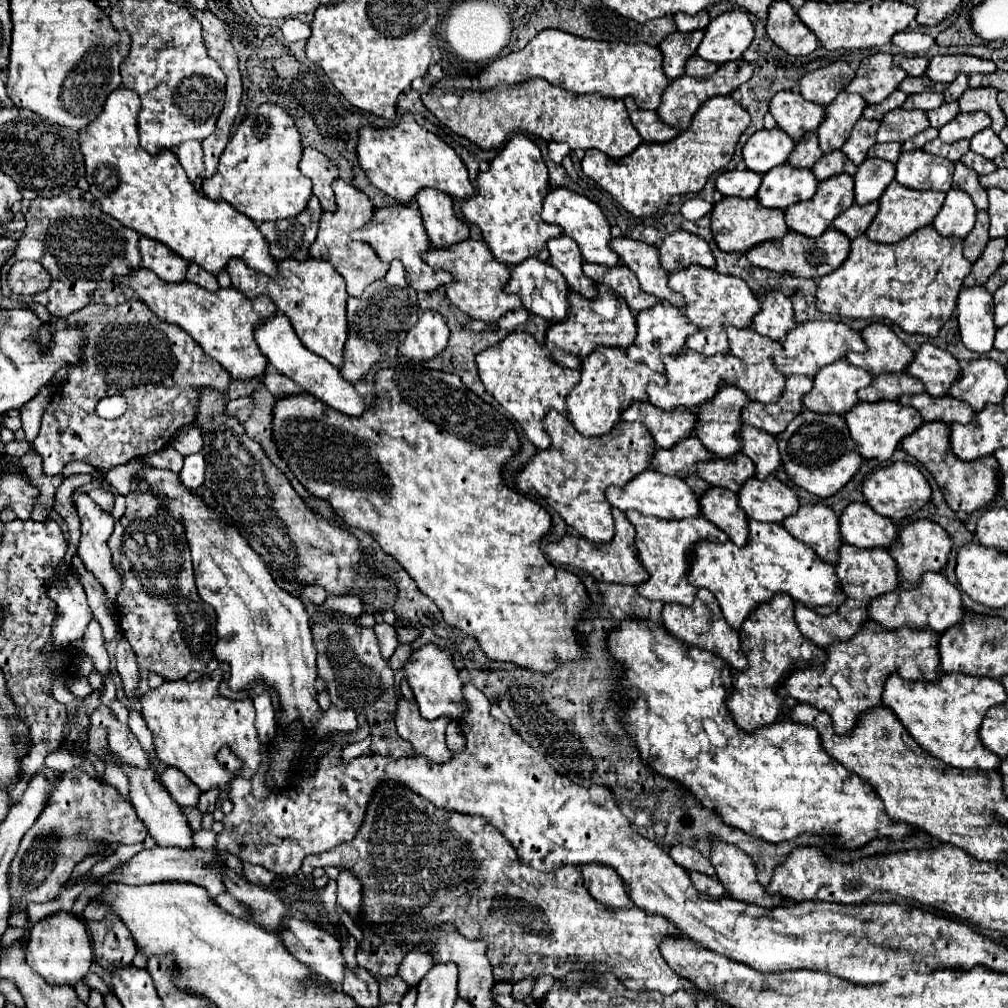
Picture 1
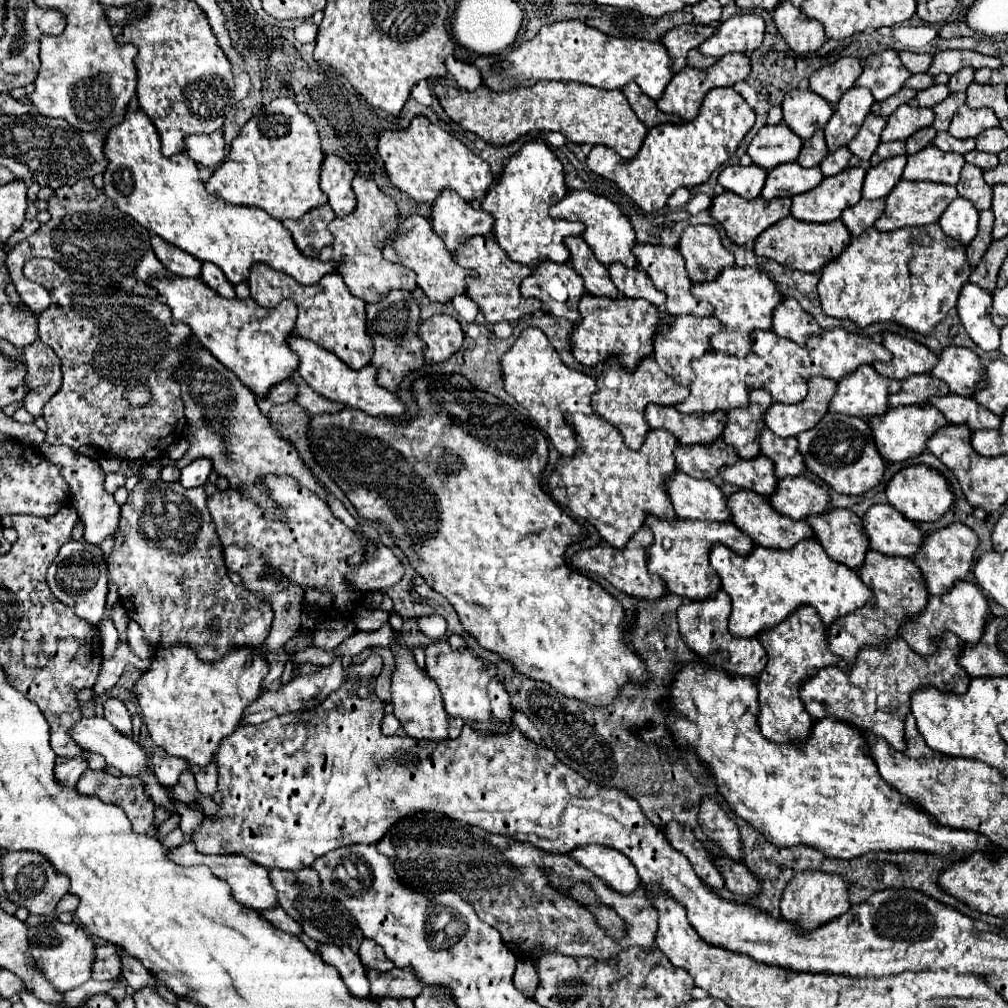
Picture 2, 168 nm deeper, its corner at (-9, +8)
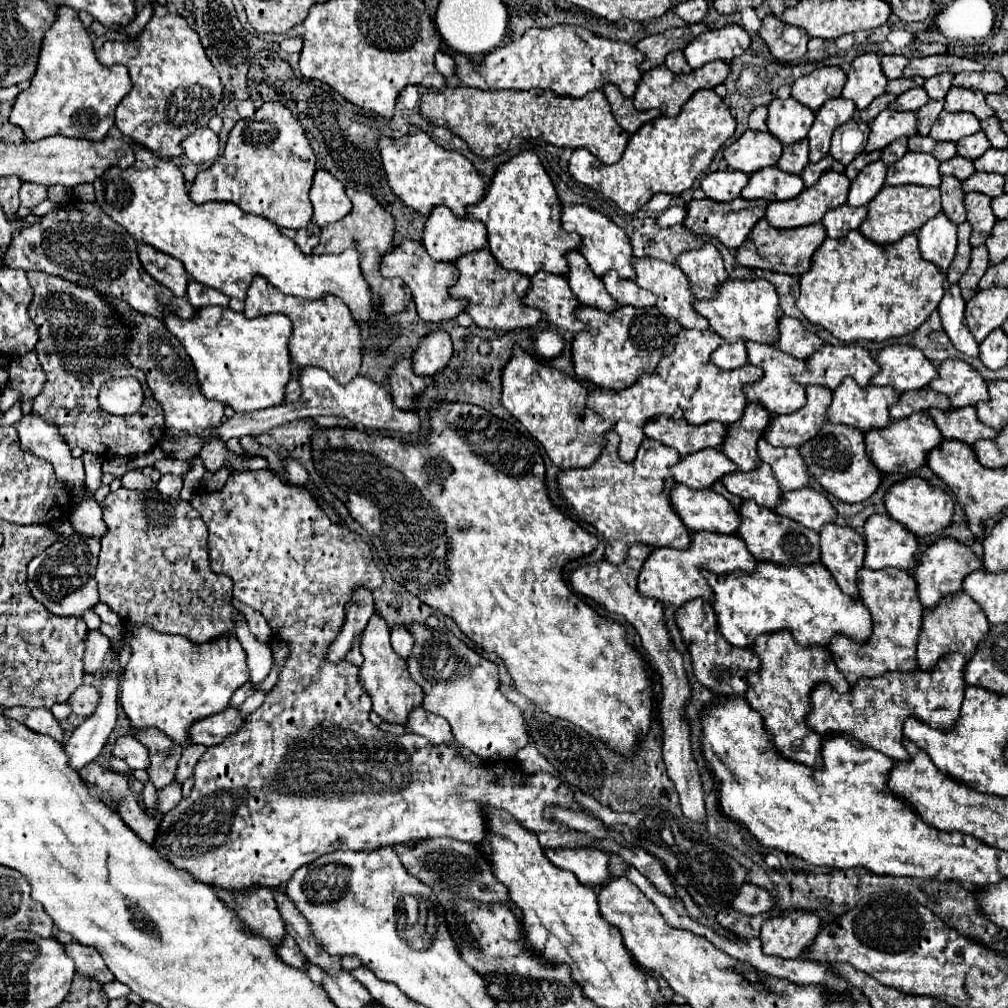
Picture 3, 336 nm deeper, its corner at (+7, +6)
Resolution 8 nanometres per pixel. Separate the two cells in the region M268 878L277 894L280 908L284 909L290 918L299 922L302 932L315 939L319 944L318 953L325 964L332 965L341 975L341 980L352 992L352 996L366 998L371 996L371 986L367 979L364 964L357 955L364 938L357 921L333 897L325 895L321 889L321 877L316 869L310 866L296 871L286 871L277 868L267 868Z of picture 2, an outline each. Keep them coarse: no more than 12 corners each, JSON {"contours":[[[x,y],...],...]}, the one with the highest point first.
{"contours":[[[310,866],[267,868],[280,908],[318,943],[359,950],[357,921]],[[319,943],[352,996],[371,996],[364,964],[348,946]]]}

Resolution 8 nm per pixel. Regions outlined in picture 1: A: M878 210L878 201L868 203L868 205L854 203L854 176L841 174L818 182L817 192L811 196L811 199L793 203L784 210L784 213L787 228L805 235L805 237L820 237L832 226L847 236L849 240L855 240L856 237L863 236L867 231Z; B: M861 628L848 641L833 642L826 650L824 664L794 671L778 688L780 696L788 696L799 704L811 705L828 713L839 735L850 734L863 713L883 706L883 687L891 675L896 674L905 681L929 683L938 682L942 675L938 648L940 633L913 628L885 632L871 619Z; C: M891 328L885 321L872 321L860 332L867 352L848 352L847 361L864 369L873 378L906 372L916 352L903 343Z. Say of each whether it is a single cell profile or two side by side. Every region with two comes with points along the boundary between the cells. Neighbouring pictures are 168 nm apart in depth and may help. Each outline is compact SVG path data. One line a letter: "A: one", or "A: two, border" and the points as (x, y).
A: two, border (853, 201), (831, 222), (832, 225)
B: one
C: one

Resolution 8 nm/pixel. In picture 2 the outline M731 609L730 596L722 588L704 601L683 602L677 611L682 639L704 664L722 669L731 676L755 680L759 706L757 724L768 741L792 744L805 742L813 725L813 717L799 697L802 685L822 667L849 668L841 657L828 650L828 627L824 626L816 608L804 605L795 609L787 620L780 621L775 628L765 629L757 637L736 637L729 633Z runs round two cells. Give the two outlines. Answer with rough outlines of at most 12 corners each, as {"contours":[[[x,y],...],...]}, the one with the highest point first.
{"contours":[[[722,588],[677,611],[680,634],[704,664],[755,680],[768,661],[757,637],[729,633]],[[804,605],[757,636],[768,657],[755,679],[768,741],[805,742],[799,697],[828,650],[816,608]]]}

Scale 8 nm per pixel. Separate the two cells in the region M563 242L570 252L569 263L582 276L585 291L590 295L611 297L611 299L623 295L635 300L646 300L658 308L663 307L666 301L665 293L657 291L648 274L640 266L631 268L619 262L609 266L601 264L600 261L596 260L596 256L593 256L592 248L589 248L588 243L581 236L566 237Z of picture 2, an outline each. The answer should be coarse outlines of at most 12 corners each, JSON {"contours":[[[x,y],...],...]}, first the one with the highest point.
{"contours":[[[583,237],[563,242],[590,295],[620,295]],[[617,262],[608,272],[620,295],[658,308],[666,301],[640,266]]]}

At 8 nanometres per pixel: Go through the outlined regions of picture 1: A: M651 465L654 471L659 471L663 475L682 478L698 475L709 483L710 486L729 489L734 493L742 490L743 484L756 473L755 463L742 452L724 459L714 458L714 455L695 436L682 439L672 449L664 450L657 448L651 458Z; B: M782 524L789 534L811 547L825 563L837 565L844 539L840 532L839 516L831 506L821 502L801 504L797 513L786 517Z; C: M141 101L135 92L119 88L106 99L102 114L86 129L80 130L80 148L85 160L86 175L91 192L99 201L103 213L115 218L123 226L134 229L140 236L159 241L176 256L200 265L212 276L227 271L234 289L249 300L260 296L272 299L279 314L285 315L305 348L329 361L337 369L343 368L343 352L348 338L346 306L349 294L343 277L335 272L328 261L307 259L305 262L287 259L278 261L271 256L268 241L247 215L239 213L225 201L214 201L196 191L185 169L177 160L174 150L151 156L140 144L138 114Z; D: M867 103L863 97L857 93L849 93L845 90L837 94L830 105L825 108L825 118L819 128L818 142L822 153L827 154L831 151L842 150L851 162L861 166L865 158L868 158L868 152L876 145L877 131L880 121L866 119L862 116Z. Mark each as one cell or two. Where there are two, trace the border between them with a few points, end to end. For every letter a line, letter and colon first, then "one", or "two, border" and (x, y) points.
A: two, border (714, 458), (700, 462), (696, 466), (696, 474)
B: one
C: two, border (278, 262), (277, 274), (273, 277), (251, 268), (236, 257), (228, 261), (226, 268)
D: two, border (861, 115), (854, 123), (850, 135), (841, 147), (842, 149)

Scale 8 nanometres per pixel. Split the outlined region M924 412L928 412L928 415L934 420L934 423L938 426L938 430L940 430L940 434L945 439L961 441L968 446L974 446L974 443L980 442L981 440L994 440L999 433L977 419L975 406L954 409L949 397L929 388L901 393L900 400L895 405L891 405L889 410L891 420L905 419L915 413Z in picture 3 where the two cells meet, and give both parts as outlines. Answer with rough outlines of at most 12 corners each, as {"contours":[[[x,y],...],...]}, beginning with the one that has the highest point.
{"contours":[[[933,389],[900,394],[891,420],[928,410],[953,409],[950,398]],[[975,406],[928,415],[945,439],[968,446],[999,433],[977,419]]]}

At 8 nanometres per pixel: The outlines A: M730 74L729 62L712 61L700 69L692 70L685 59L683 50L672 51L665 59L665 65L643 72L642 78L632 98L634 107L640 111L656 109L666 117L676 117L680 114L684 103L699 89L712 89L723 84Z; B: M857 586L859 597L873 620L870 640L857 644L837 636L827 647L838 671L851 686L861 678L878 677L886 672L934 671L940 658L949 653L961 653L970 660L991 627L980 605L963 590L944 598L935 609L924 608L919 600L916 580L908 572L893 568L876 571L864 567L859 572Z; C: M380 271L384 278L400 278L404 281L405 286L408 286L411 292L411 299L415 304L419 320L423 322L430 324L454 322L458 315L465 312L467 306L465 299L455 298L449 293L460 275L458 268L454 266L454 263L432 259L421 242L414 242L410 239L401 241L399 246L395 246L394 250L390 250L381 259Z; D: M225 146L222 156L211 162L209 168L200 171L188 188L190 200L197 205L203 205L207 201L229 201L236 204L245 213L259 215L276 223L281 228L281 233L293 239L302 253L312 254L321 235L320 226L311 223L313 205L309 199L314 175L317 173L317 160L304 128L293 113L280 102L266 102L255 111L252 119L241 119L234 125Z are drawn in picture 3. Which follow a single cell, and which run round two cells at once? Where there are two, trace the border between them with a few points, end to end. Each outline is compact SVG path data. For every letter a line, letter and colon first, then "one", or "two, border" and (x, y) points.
A: two, border (665, 65), (676, 73), (692, 70)
B: two, border (925, 608), (922, 613), (921, 629), (916, 646), (916, 662), (919, 669)
C: one
D: two, border (310, 223), (301, 228), (281, 228)

